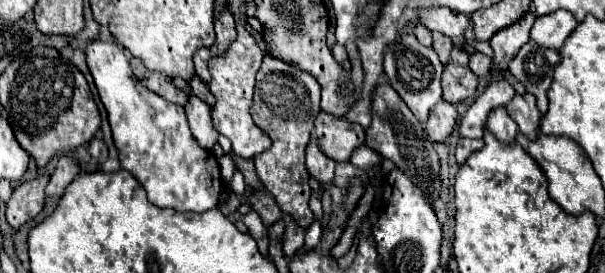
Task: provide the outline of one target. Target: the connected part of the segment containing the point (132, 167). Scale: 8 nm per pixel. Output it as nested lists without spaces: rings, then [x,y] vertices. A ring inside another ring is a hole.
[[[94,38],[86,44],[84,52],[100,100],[108,112],[122,168],[144,186],[148,202],[178,212],[206,212],[216,208],[222,194],[220,168],[214,154],[198,146],[188,128],[184,108],[146,90],[132,76],[124,48],[114,40]]]

